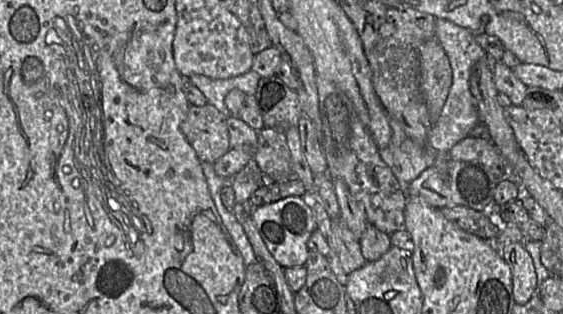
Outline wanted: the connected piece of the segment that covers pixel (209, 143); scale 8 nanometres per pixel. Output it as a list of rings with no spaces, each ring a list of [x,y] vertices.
[[[211,104],[190,105],[181,131],[201,162],[213,164],[231,148],[227,117]]]

